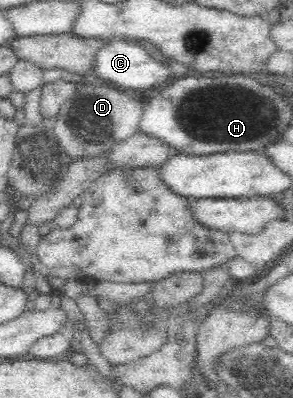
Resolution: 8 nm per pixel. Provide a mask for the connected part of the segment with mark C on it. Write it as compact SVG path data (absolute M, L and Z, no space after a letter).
M109 40L105 46L101 46L97 50L97 54L94 55L94 68L90 76L103 78L113 87L121 86L121 88L131 88L131 90L145 90L155 84L171 80L169 65L152 58L141 45L123 42L123 40Z

